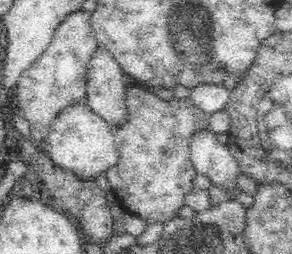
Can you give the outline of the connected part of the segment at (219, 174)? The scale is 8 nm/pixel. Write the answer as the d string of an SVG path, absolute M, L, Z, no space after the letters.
M208 128L193 136L189 149L196 174L206 177L210 180L210 184L218 188L224 188L226 194L230 196L225 201L231 201L238 190L236 178L241 170L226 144L220 143Z

